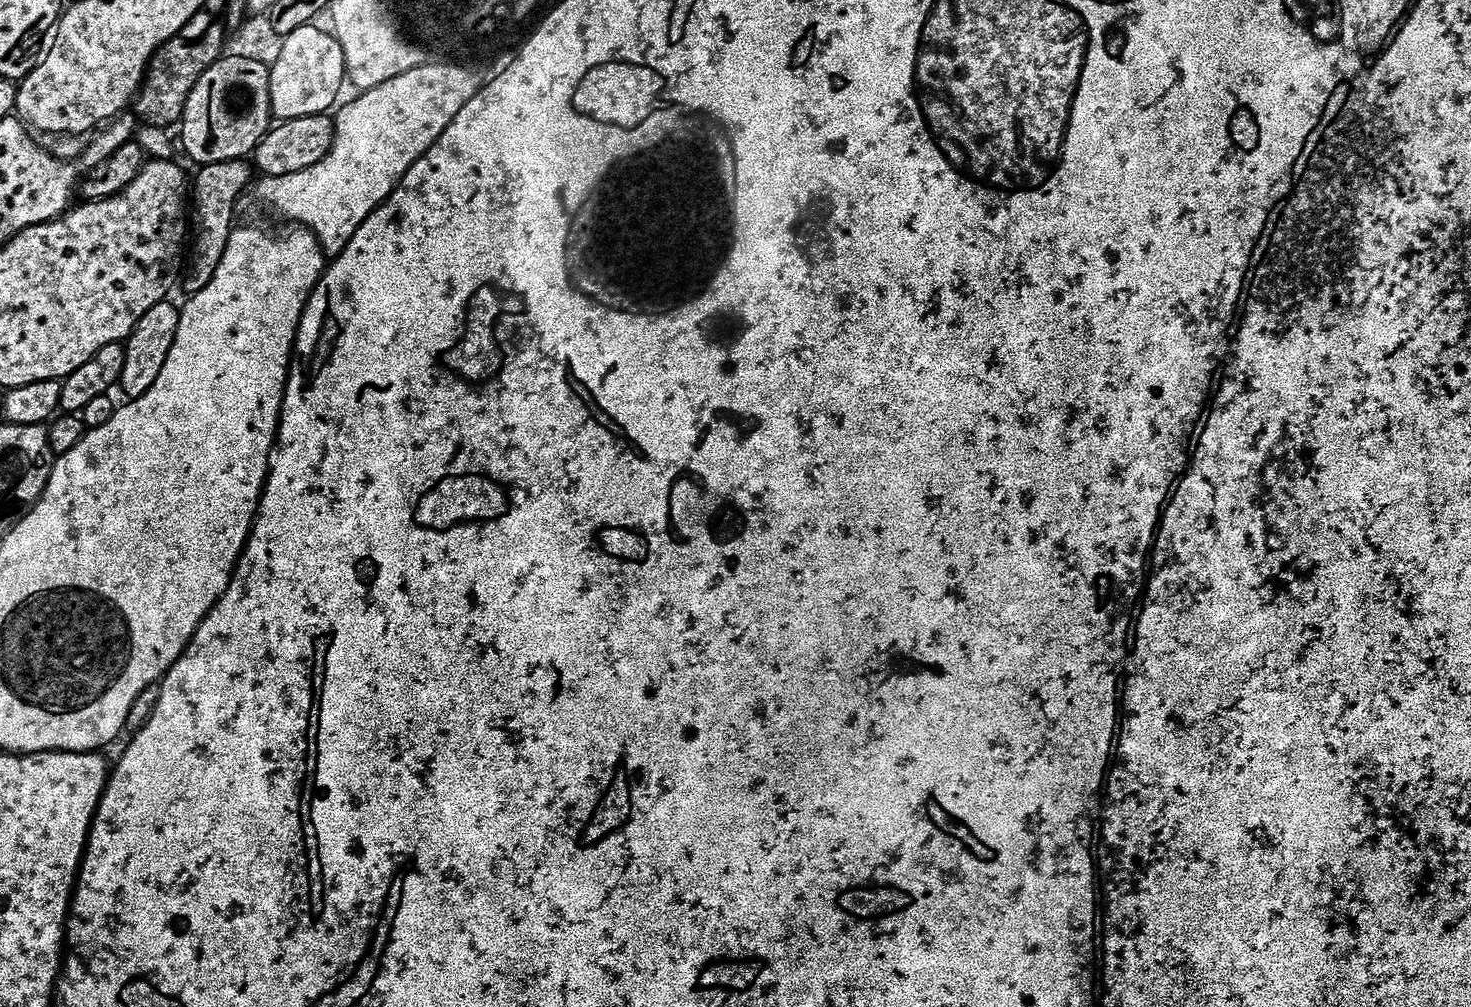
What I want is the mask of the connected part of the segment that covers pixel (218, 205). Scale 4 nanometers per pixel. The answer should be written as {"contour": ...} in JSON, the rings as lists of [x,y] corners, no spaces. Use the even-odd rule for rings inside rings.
{"contour":[[[238,158],[232,160],[223,160],[222,162],[214,162],[201,165],[199,171],[194,175],[192,180],[192,218],[194,221],[193,236],[191,237],[186,261],[180,276],[180,288],[185,291],[185,295],[192,295],[202,290],[210,277],[217,269],[218,262],[221,261],[222,252],[226,248],[229,241],[229,234],[233,227],[234,206],[238,196],[247,186],[251,176],[254,176],[254,170],[249,161]]]}

